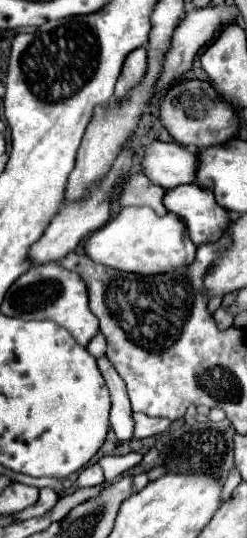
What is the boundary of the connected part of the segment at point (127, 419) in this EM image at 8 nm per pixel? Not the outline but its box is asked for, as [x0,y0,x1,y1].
[97,356,133,442]

